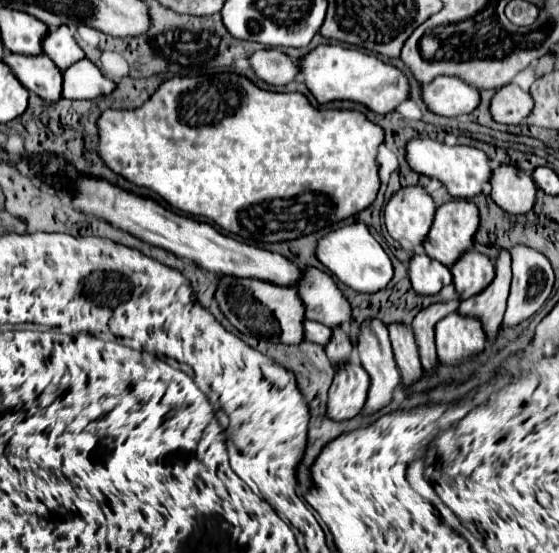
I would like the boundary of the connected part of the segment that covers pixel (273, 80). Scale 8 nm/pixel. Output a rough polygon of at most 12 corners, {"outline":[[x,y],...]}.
{"outline":[[277,50],[249,56],[255,76],[285,86],[297,76],[297,60]]}

